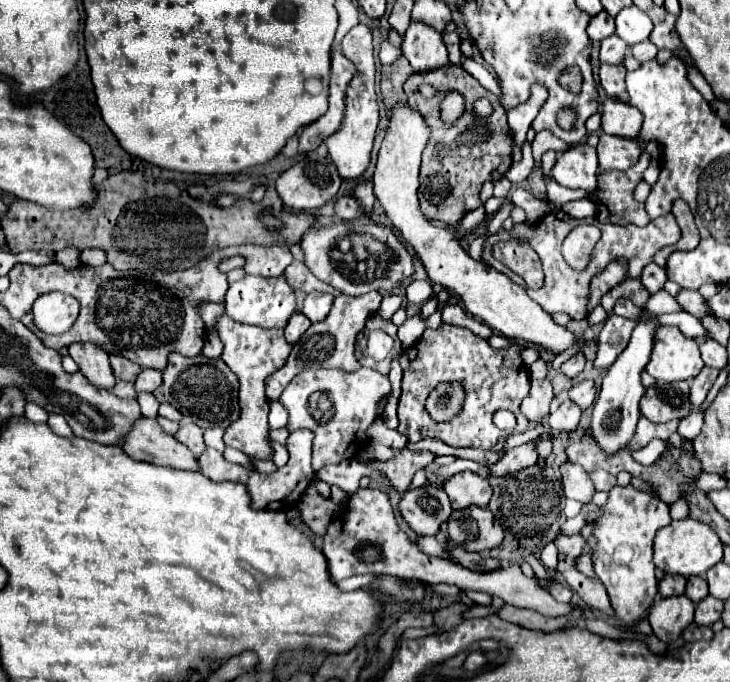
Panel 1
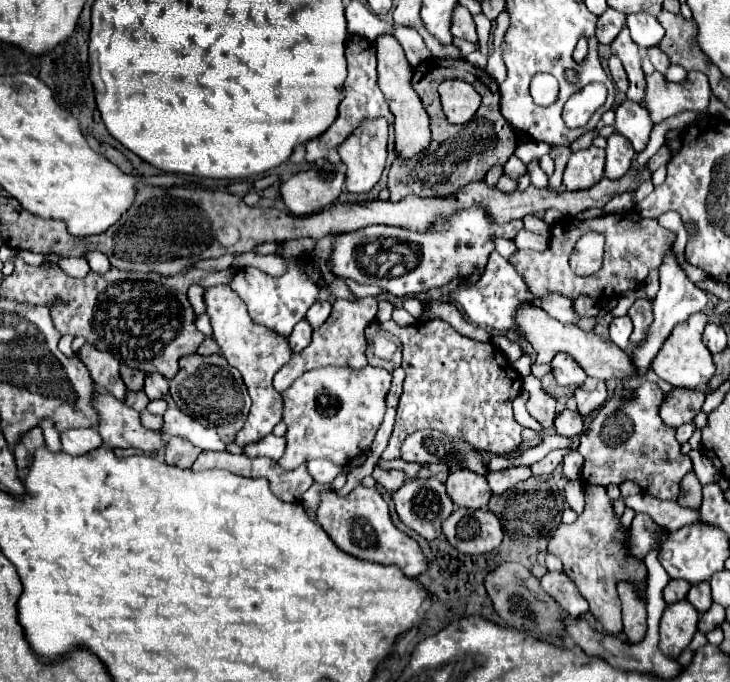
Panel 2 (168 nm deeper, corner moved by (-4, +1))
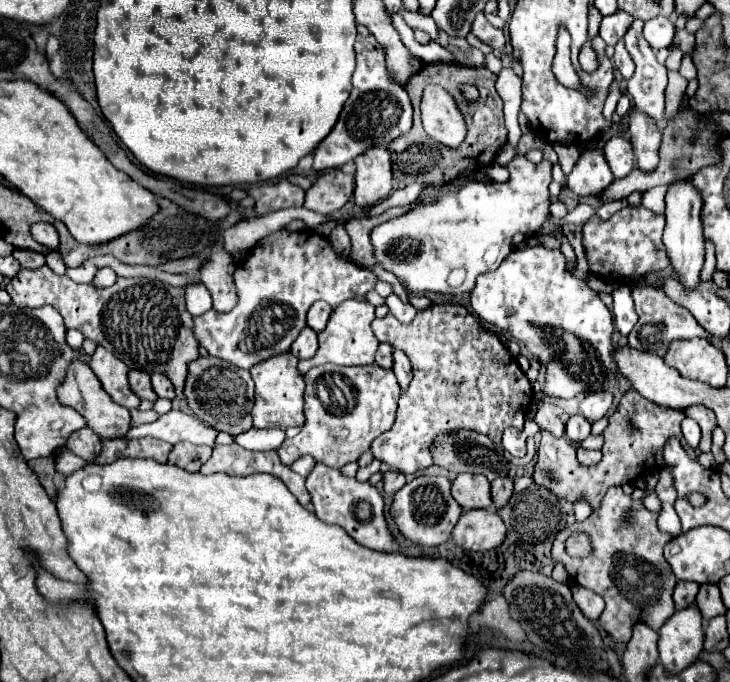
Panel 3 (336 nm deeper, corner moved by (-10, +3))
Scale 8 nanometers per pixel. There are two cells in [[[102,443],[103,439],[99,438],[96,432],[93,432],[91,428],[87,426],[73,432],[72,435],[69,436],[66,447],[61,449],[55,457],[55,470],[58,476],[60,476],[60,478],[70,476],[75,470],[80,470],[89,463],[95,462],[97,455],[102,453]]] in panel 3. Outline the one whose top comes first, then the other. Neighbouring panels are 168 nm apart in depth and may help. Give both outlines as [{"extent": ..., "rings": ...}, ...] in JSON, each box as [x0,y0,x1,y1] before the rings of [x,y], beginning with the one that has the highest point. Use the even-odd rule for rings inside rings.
[{"extent":[66,426,103,462],"rings":[[[87,426],[73,432],[66,443],[66,447],[83,458],[85,462],[96,461],[97,455],[102,453],[103,439],[96,435],[91,428]]]},{"extent":[55,447,88,478],"rings":[[[67,447],[61,449],[55,457],[55,470],[60,478],[70,476],[75,470],[80,470],[88,464],[88,462],[85,462],[83,458],[74,454],[74,452],[70,451]]]}]

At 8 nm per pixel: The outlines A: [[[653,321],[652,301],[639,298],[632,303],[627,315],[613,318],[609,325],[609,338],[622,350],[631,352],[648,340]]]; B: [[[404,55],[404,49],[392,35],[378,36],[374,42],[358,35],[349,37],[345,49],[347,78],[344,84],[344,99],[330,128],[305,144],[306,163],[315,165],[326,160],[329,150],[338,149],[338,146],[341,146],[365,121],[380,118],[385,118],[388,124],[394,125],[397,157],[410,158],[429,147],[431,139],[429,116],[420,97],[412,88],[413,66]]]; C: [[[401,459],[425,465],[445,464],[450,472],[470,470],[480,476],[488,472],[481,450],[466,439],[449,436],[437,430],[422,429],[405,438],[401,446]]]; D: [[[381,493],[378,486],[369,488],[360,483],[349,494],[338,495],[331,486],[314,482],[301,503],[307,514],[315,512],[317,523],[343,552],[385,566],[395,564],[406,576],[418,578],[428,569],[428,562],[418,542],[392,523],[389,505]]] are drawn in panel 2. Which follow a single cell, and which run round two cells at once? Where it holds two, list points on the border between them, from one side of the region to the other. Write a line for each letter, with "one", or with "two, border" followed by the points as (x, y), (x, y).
A: two, border (627, 314), (632, 323), (632, 329), (628, 338), (629, 350)
B: two, border (374, 42), (376, 83), (393, 114), (393, 124)
C: one
D: two, border (330, 486), (324, 488), (318, 494), (318, 505), (315, 511)

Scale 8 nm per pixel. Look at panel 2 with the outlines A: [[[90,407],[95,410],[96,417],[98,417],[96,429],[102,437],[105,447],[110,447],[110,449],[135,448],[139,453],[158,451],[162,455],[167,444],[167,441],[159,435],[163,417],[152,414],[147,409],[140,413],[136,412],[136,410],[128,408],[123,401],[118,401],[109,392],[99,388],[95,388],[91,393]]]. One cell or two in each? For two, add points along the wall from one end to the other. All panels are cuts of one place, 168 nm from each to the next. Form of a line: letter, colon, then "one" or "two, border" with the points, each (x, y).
A: two, border (140, 413), (140, 421), (147, 428), (158, 431)

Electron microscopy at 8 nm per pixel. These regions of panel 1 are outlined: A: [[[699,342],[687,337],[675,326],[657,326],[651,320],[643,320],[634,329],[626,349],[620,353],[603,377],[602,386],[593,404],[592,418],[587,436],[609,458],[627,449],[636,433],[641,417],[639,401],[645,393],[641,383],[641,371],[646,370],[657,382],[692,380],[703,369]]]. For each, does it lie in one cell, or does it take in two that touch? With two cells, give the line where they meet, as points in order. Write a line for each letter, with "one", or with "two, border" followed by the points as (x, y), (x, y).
A: two, border (657, 326), (653, 333), (651, 353), (645, 368)

